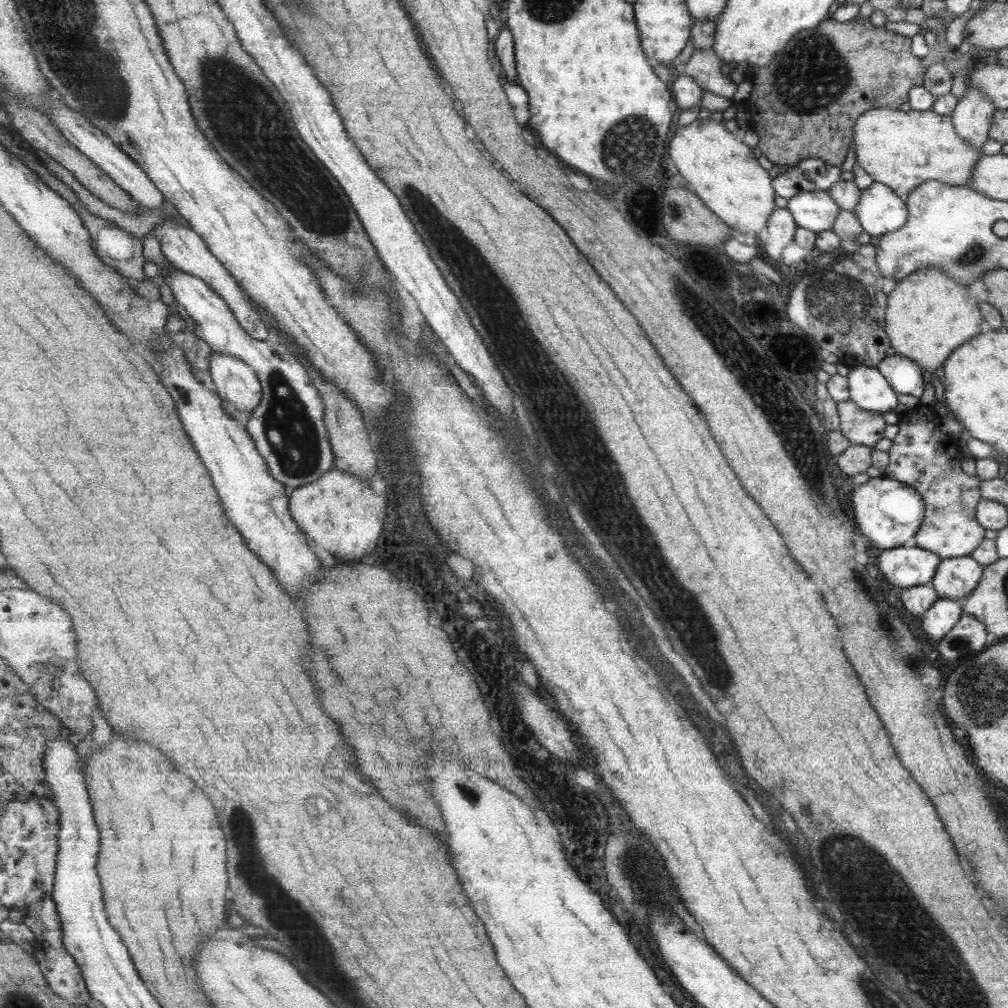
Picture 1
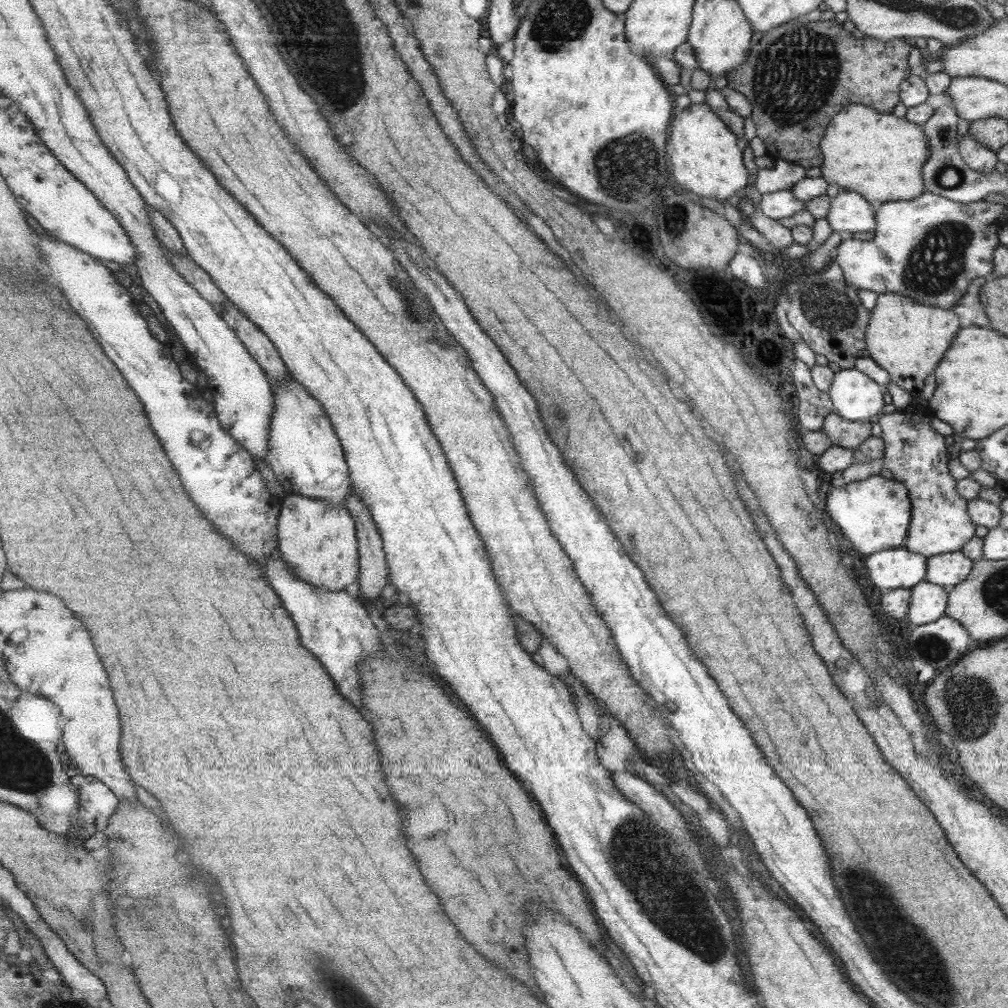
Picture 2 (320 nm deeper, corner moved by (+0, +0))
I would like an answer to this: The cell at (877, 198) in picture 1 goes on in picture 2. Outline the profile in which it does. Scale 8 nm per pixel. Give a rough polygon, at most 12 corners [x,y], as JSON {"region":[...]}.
{"region":[[839,190],[824,219],[844,237],[876,230],[857,192]]}

